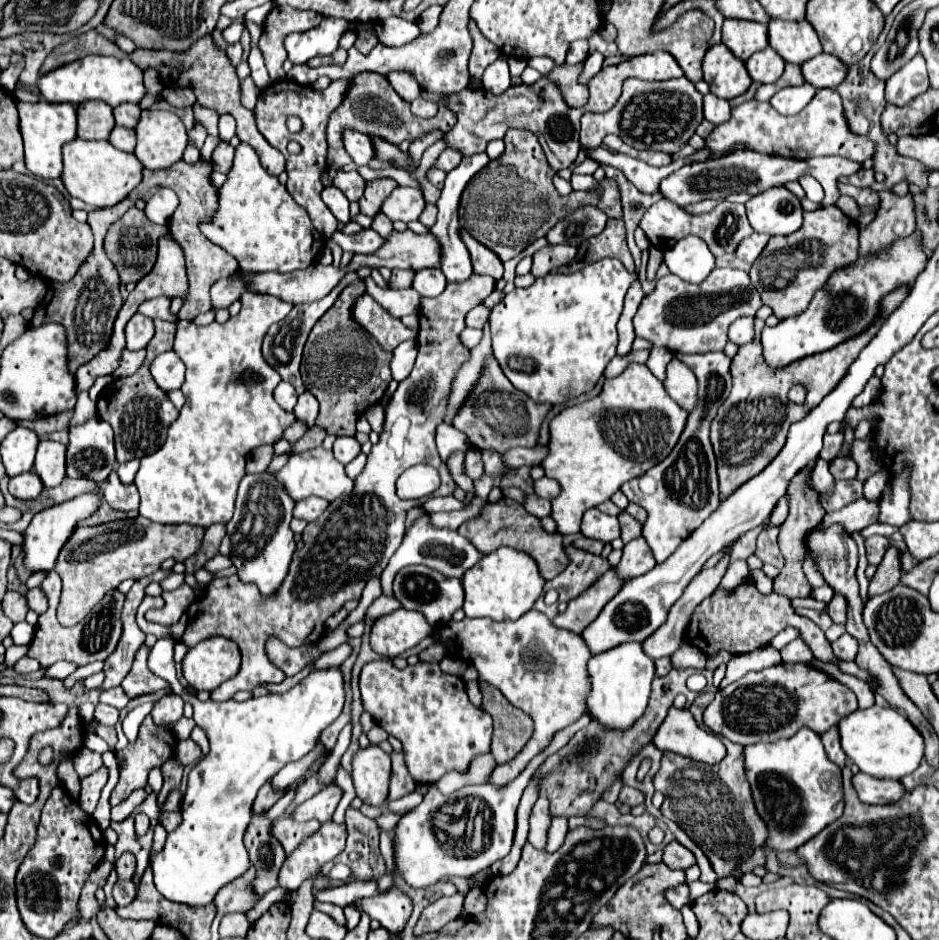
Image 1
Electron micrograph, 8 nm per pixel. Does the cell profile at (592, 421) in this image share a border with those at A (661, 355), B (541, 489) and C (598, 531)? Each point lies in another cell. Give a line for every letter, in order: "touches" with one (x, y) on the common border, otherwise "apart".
A: touches (653, 374)
B: touches (556, 483)
C: touches (582, 516)

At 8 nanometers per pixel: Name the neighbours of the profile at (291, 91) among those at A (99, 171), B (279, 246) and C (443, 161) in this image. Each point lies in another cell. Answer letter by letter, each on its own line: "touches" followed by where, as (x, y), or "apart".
A: apart
B: touches (306, 211)
C: apart

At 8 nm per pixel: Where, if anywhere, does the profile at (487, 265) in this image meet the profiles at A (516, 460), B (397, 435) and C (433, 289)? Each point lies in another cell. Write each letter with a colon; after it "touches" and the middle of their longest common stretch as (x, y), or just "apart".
A: apart
B: touches (485, 274)
C: apart

